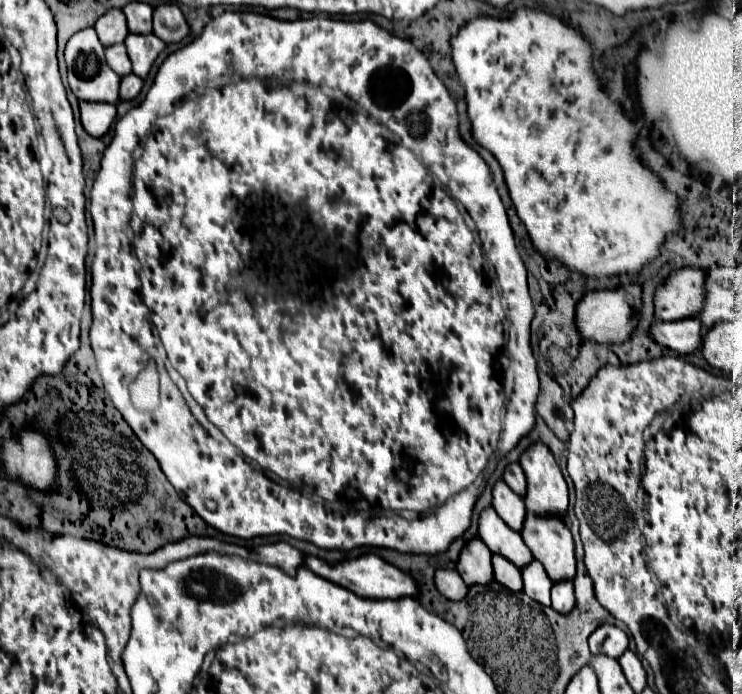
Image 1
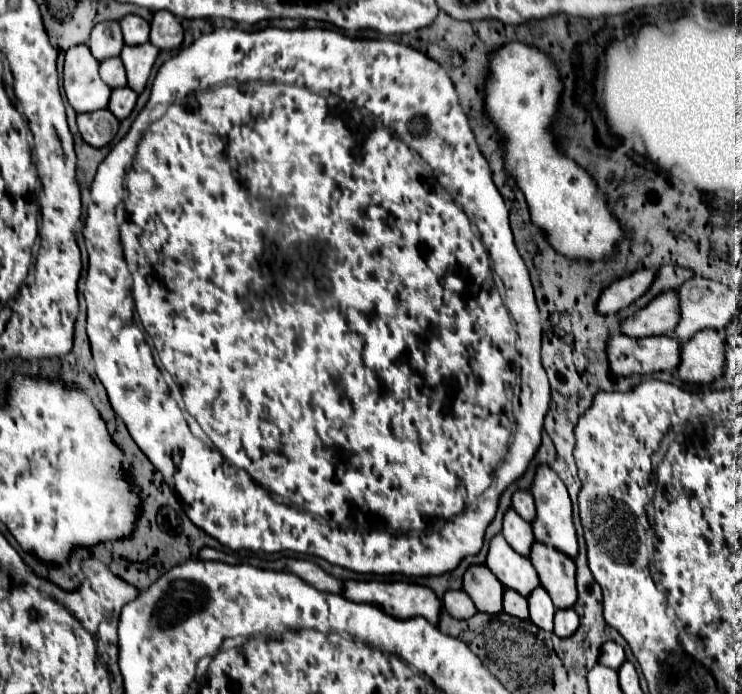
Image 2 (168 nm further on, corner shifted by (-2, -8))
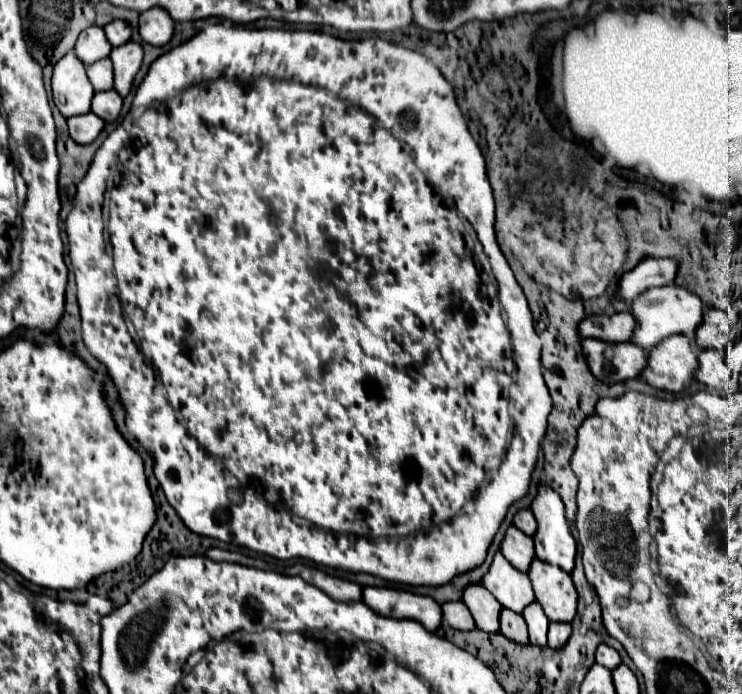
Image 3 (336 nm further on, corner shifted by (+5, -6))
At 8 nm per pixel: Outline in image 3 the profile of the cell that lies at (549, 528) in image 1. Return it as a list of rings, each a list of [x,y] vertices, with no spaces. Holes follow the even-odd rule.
[[[534,560],[528,572],[536,602],[542,606],[550,622],[572,622],[576,616],[578,594],[568,572],[554,568],[542,560]]]

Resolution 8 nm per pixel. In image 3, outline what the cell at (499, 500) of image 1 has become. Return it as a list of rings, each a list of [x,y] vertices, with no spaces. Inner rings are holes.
[[[510,526],[510,528],[508,528],[500,552],[504,554],[504,558],[506,558],[516,570],[520,570],[520,572],[524,572],[524,574],[528,572],[532,560],[536,558],[532,538],[526,536],[524,532],[518,532],[516,526]]]

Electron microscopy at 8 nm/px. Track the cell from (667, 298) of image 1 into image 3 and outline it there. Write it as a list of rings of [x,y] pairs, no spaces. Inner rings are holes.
[[[628,312],[588,316],[578,326],[578,334],[582,338],[606,340],[610,344],[628,342],[630,340],[630,332],[634,332],[634,316],[630,316]]]

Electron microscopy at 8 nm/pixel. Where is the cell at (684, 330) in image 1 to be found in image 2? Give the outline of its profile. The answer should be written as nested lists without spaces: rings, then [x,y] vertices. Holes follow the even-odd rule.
[[[619,334],[609,342],[609,364],[613,374],[631,376],[631,374],[653,374],[659,370],[675,370],[681,362],[681,340],[675,336],[647,336],[647,338],[629,338]]]

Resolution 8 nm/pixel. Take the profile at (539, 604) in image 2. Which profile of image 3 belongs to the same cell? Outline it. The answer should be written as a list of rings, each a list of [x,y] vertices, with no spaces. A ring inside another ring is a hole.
[[[534,602],[530,606],[524,608],[522,612],[526,624],[528,624],[528,630],[530,630],[530,644],[534,646],[546,646],[546,632],[548,632],[548,620],[546,620],[546,614],[542,612],[540,604]]]

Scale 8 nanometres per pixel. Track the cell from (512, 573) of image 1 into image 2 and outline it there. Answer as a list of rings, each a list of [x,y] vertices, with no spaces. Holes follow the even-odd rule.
[[[505,590],[503,592],[503,610],[511,616],[517,618],[527,618],[529,616],[529,608],[527,608],[527,598],[517,594],[515,590]]]

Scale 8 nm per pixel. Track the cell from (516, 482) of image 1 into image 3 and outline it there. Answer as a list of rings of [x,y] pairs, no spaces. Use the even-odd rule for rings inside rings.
[[[520,510],[516,516],[514,516],[514,526],[518,530],[522,530],[524,534],[528,536],[534,536],[536,532],[536,520],[534,520],[534,514],[530,510]]]

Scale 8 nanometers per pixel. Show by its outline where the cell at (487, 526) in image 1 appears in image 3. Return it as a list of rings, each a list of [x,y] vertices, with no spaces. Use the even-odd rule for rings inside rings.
[[[496,552],[494,562],[492,562],[488,574],[484,576],[482,584],[502,604],[502,608],[508,608],[516,614],[522,614],[522,610],[534,602],[530,578],[526,574],[518,572],[502,556],[502,552]]]

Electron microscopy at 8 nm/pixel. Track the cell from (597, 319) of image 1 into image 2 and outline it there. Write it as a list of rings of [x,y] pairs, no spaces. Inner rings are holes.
[[[637,270],[635,274],[631,274],[627,278],[615,280],[609,288],[603,290],[603,294],[597,302],[599,314],[613,314],[613,312],[619,312],[621,308],[629,306],[631,302],[635,302],[649,288],[649,284],[655,278],[655,272],[657,270]]]

